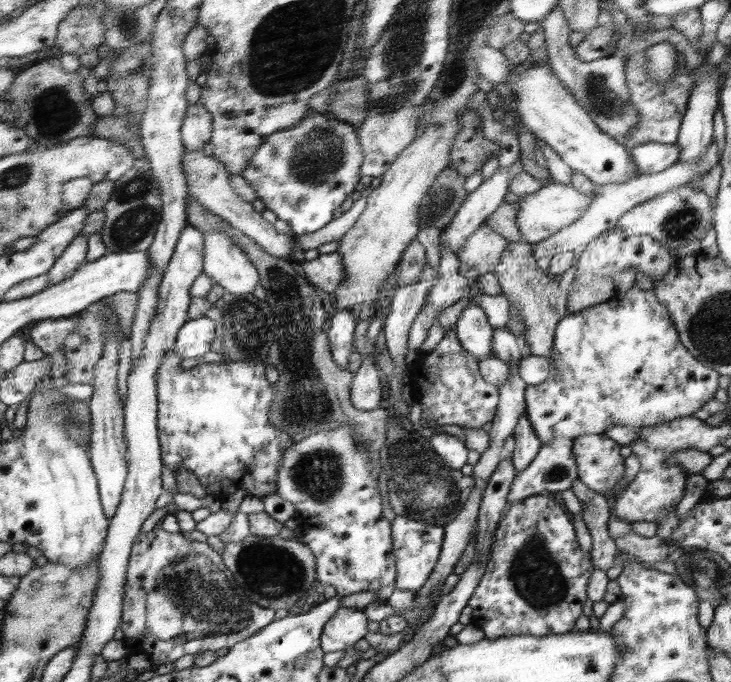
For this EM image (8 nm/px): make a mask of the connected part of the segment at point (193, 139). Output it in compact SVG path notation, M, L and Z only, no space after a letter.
M199 103L187 109L186 119L182 126L182 140L186 151L200 153L210 143L212 114Z

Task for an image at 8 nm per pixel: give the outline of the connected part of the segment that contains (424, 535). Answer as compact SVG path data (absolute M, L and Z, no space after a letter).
M398 516L392 521L393 555L397 571L395 588L407 590L414 594L424 588L430 580L432 572L442 552L444 529L441 526L428 524L424 521L410 520Z

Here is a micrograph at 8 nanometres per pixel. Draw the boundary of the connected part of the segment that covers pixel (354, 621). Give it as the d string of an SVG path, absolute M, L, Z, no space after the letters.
M342 608L326 623L320 638L320 651L346 651L368 634L368 618L362 609Z

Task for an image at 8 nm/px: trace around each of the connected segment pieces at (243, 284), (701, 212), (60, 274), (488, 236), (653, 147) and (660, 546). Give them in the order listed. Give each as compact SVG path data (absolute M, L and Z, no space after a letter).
M202 233L203 273L233 295L247 295L260 282L255 263L236 246L232 234Z
M679 186L668 193L659 194L641 202L619 218L616 228L636 235L649 235L664 248L678 250L692 241L702 241L713 224L712 199L704 191L696 191L688 186Z
M79 235L56 260L47 275L52 283L62 282L72 276L86 260L87 238Z
M484 221L481 228L466 240L466 244L462 244L457 257L460 262L471 266L473 274L483 275L494 272L507 247L508 241Z
M647 143L629 149L630 162L636 166L636 176L656 174L673 166L680 157L678 144Z
M630 531L628 535L622 535L615 541L619 551L633 555L638 561L646 564L666 562L668 554L674 549L673 546L663 543L657 534L646 538Z

